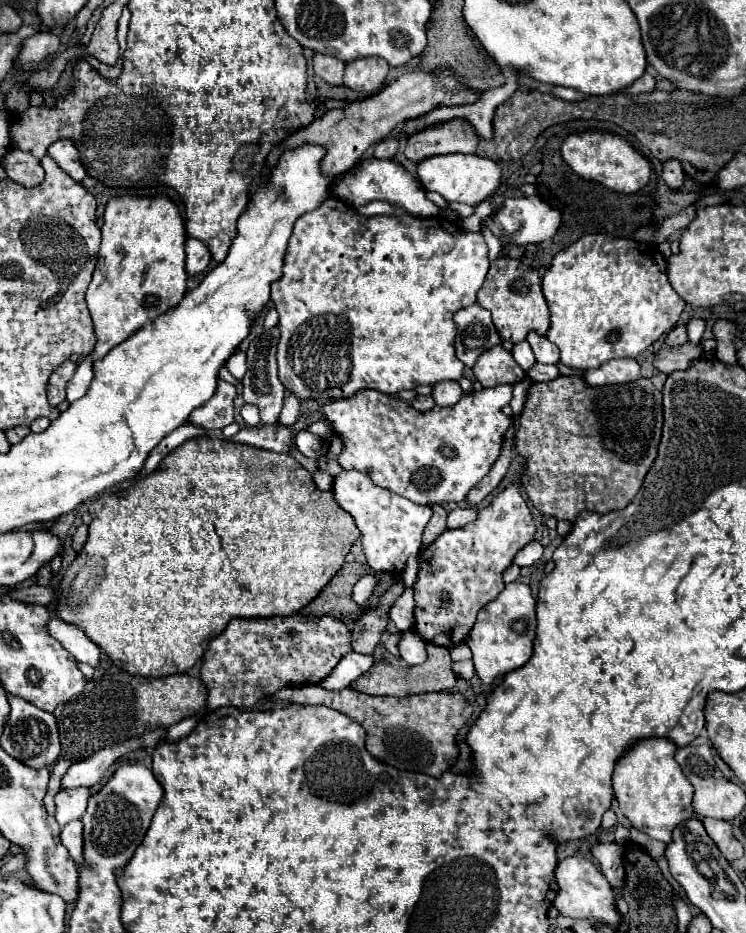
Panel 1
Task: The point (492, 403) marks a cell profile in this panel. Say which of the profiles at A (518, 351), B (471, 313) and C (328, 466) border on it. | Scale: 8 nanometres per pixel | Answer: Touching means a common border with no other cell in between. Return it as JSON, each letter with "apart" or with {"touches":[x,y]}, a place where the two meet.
{"A":"apart","B":"apart","C":{"touches":[339,464]}}

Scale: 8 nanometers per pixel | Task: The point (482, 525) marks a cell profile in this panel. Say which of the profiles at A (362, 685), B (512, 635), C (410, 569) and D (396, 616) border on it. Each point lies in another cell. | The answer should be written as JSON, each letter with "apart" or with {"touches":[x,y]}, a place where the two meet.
{"A":{"touches":[438,645]},"B":{"touches":[479,610]},"C":{"touches":[417,572]},"D":{"touches":[413,607]}}

